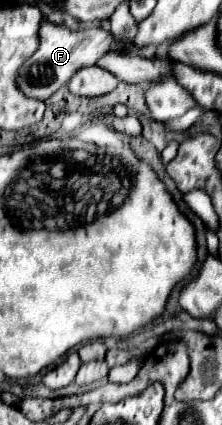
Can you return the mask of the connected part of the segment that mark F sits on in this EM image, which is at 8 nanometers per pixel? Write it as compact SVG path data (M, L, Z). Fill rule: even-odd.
M45 20L39 26L39 46L37 46L35 54L19 68L17 86L27 98L45 102L61 86L67 86L77 70L93 66L95 60L99 60L99 56L103 56L103 52L107 52L107 48L111 48L111 46L113 46L113 34L109 34L103 28L71 32L63 26L55 26Z

